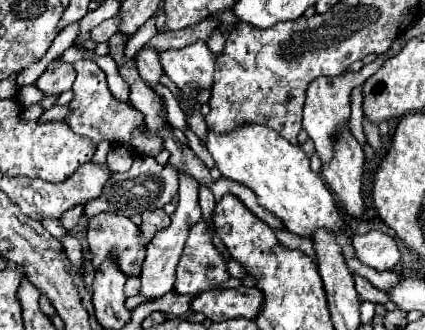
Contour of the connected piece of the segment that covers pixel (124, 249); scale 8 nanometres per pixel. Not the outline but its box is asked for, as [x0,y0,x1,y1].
[87,212,145,276]

